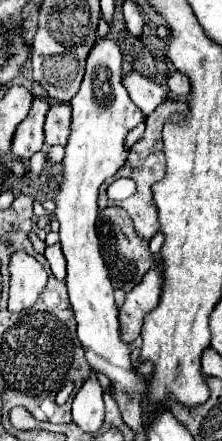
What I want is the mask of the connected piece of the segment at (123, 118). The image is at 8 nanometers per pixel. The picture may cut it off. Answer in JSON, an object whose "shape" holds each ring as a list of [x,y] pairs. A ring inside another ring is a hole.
{"shape":[[[101,38],[89,58],[85,78],[77,96],[69,102],[73,108],[71,118],[71,134],[65,146],[63,158],[63,172],[57,194],[53,198],[55,210],[53,216],[59,222],[59,244],[63,256],[67,260],[67,290],[69,302],[75,312],[77,320],[77,336],[85,350],[85,358],[95,372],[109,376],[113,388],[123,388],[129,392],[139,392],[145,396],[147,380],[135,372],[131,358],[129,358],[129,344],[125,344],[119,336],[119,320],[117,320],[117,306],[113,300],[113,284],[107,276],[105,262],[101,258],[99,238],[95,230],[95,220],[99,214],[97,208],[97,192],[99,186],[109,178],[115,176],[117,170],[123,168],[127,162],[129,148],[125,146],[127,134],[143,120],[141,110],[131,102],[125,86],[121,84],[121,50],[119,44]],[[103,86],[109,86],[109,96],[103,92]]]}

